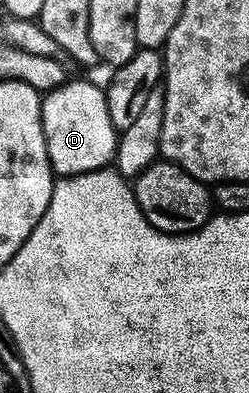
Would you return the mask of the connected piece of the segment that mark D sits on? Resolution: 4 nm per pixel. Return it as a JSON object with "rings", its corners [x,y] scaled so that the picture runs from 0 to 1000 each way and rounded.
{"rings":[[[261,204],[253,216],[173,239],[161,262],[161,300],[177,308],[177,344],[193,351],[193,402],[213,443],[229,453],[293,450],[317,440],[357,440],[414,430],[466,397],[474,333],[442,303],[434,249],[422,229],[369,206]]]}

